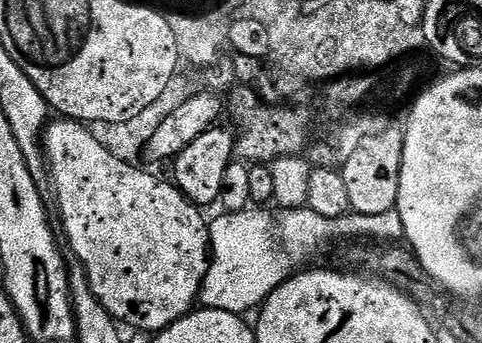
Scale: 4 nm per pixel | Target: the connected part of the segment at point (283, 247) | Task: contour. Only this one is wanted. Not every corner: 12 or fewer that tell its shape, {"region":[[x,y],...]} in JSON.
{"region":[[218,213],[198,303],[245,316],[321,247],[398,241],[400,213]]}

